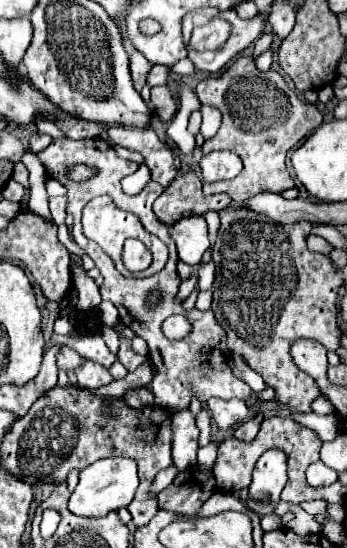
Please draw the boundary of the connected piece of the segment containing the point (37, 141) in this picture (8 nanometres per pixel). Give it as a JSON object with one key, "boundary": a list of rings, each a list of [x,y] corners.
{"boundary":[[[34,132],[34,134],[30,136],[30,150],[32,150],[32,152],[40,152],[40,150],[47,148],[51,142],[52,138],[50,138],[48,134],[40,134],[40,132]]]}

